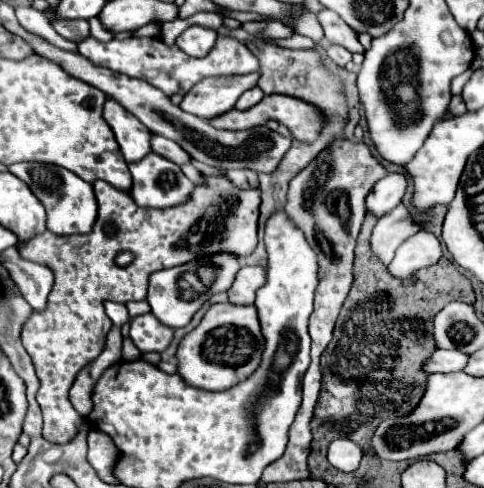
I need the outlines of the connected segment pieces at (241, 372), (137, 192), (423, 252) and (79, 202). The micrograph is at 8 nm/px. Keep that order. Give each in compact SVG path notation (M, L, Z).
M213 304L203 316L201 324L191 330L179 344L177 372L189 386L203 390L227 390L247 380L261 364L265 338L259 328L255 306Z
M153 152L129 164L129 170L133 176L131 196L139 206L177 206L189 200L189 194L193 192L193 182L181 172L181 168Z
M417 232L405 244L399 246L393 262L387 266L389 272L399 278L407 280L413 276L415 270L427 268L441 258L441 242L433 232Z
M19 162L11 164L9 172L21 178L35 196L45 204L47 210L47 228L55 234L87 234L93 228L97 218L97 200L93 194L93 186L81 180L71 170L53 166L53 164L39 164L39 162Z

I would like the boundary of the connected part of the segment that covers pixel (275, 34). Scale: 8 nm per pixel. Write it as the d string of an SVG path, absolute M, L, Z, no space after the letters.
M269 22L263 30L261 30L261 38L263 40L271 40L271 38L289 38L293 32L289 26L283 26L281 22Z

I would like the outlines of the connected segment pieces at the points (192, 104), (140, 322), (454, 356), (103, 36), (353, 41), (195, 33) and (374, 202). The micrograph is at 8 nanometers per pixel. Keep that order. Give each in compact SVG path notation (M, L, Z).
M253 72L247 76L205 78L185 94L181 108L189 114L211 120L223 112L229 112L245 90L257 86L259 76L259 72Z
M143 314L143 316L137 316L131 320L129 336L142 354L161 353L171 344L173 330L169 326L161 324L153 314Z
M437 350L427 360L425 372L429 372L429 374L433 374L433 372L459 372L465 366L465 362L461 362L459 358L465 360L467 356L461 354L461 352L457 352L457 350Z
M91 18L89 24L91 24L91 34L93 34L97 40L101 40L101 42L109 42L109 40L113 40L113 32L109 32L109 30L101 24L99 18Z
M319 10L317 20L319 20L319 24L321 24L323 32L325 32L325 38L331 44L339 44L339 46L347 48L349 52L363 52L363 46L357 40L357 34L335 12Z
M189 26L179 38L177 38L177 46L195 58L203 58L209 54L209 50L213 48L217 40L217 32L213 28L205 28L205 26Z
M389 172L385 178L381 178L373 190L367 196L367 210L375 216L383 216L389 210L393 210L407 190L407 176L399 172Z

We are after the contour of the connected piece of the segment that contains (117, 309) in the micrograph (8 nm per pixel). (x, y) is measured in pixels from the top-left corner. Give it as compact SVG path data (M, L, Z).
M105 302L105 312L107 316L113 320L115 326L123 326L127 320L129 320L129 314L127 314L127 306L125 304L119 304L119 302Z

